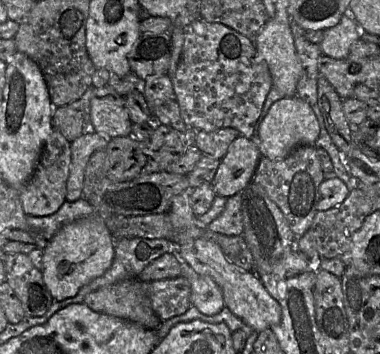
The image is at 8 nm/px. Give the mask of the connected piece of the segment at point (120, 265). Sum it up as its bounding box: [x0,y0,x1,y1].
[88,238,176,291]

